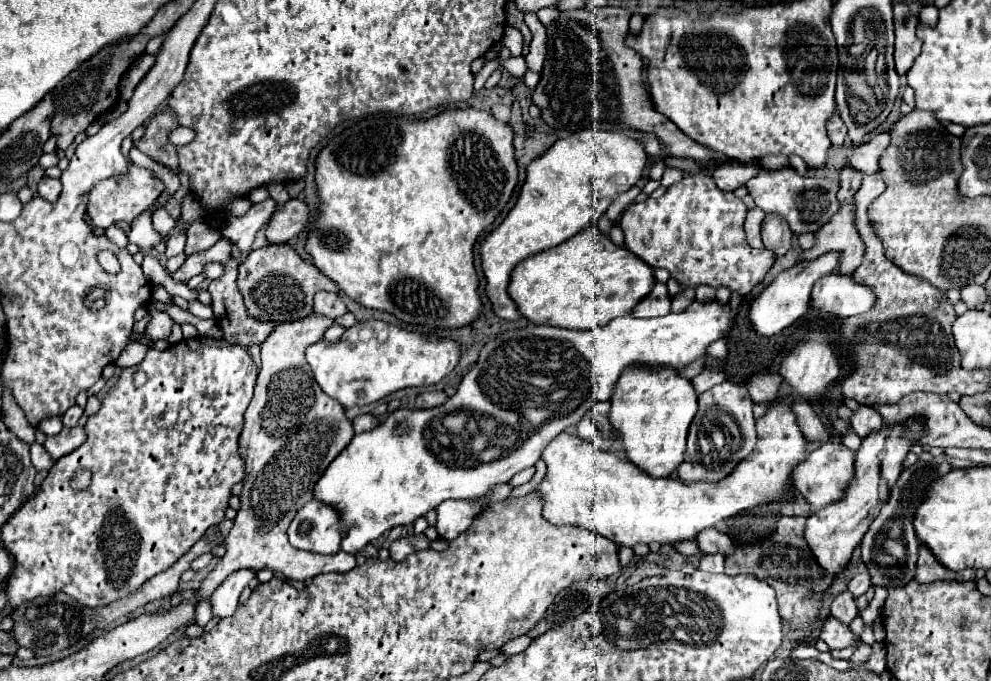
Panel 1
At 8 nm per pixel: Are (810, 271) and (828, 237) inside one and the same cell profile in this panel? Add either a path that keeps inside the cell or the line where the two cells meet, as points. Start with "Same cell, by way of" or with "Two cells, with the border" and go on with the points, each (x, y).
Two cells, with the border (799, 261), (810, 261), (810, 259), (817, 259), (821, 256), (824, 256), (825, 254), (835, 251), (840, 254), (839, 265), (837, 266), (836, 271)

